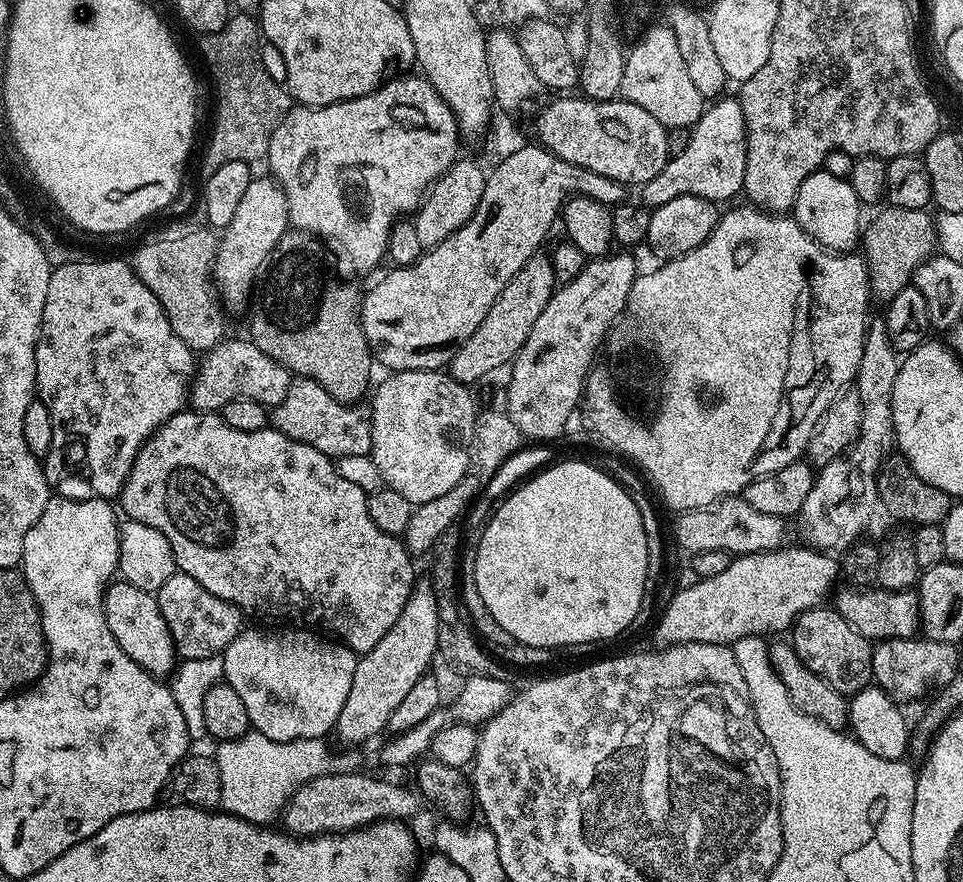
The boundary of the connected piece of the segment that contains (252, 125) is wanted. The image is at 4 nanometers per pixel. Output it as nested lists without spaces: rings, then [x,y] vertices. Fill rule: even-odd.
[[[229,15],[222,30],[201,35],[199,40],[200,52],[216,83],[216,121],[200,164],[201,177],[207,178],[218,166],[226,166],[226,162],[246,162],[252,166],[255,160],[263,161],[278,122],[288,113],[290,97],[287,87],[268,73],[260,57],[262,33],[256,16]]]

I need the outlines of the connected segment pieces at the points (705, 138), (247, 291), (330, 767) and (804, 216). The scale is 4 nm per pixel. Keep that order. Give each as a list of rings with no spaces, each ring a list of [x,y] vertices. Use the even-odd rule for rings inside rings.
[[[713,99],[705,107],[700,121],[692,125],[690,129],[690,142],[686,142],[686,150],[682,150],[682,154],[672,156],[667,166],[657,176],[643,184],[644,197],[642,200],[649,209],[657,208],[666,202],[671,202],[673,198],[683,196],[697,196],[713,202],[721,202],[720,200],[728,200],[731,196],[741,195],[746,172],[746,122],[742,118],[742,106],[739,99],[724,99]]]
[[[257,175],[250,186],[246,186],[246,195],[238,205],[238,211],[230,221],[230,226],[223,229],[216,245],[214,283],[221,301],[229,309],[243,309],[249,303],[256,277],[260,275],[281,236],[290,228],[286,194],[275,180],[264,176]]]
[[[255,730],[237,740],[221,741],[214,752],[221,779],[221,809],[251,824],[269,825],[302,785],[318,776],[331,775],[337,764],[322,738],[274,742]]]
[[[823,170],[810,174],[798,190],[794,218],[810,238],[814,238],[829,252],[847,252],[857,247],[862,236],[862,205],[858,194],[850,186],[848,179],[834,178],[834,174]]]

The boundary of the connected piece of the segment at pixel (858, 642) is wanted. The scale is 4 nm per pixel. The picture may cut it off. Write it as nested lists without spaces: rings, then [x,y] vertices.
[[[821,606],[803,612],[790,629],[790,643],[798,658],[802,658],[802,662],[810,666],[818,678],[826,678],[826,682],[830,682],[830,686],[843,696],[851,698],[873,683],[873,641],[858,634],[858,630],[854,630],[854,626],[850,626],[850,622],[846,622],[835,607]]]

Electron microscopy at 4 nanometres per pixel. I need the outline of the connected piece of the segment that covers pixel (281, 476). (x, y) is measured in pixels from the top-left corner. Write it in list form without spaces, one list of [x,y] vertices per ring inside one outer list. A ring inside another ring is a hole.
[[[185,410],[169,418],[141,446],[134,466],[124,483],[124,489],[120,491],[118,508],[127,519],[142,522],[146,526],[154,526],[154,530],[158,530],[158,534],[162,534],[162,538],[170,542],[170,550],[176,559],[177,569],[190,574],[194,582],[206,586],[210,594],[240,609],[245,617],[273,616],[276,620],[284,620],[280,622],[295,622],[305,629],[315,630],[320,634],[330,634],[331,639],[345,644],[351,652],[357,654],[374,650],[374,646],[382,642],[390,626],[398,622],[398,614],[402,614],[418,579],[416,568],[412,565],[413,553],[404,547],[401,537],[386,534],[377,526],[374,518],[370,518],[368,493],[354,486],[354,482],[342,478],[342,474],[338,474],[333,457],[322,454],[314,450],[314,446],[306,446],[271,426],[253,432],[234,430],[234,426],[226,426],[222,417],[214,412]]]

